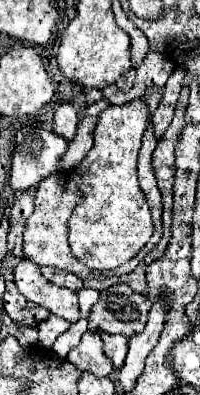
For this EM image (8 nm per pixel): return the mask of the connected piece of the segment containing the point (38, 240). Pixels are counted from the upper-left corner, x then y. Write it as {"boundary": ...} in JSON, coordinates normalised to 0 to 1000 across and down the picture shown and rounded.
{"boundary":[[[285,435],[275,446],[235,446],[185,476],[185,501],[175,501],[175,537],[145,547],[135,572],[125,572],[125,603],[115,603],[115,638],[145,658],[165,658],[195,673],[275,673],[315,678],[355,694],[385,694],[395,704],[445,704],[445,699],[505,699],[485,684],[435,678],[415,663],[395,663],[335,613],[335,557],[375,522],[395,516],[405,486],[385,466],[355,456],[345,441]]]}

